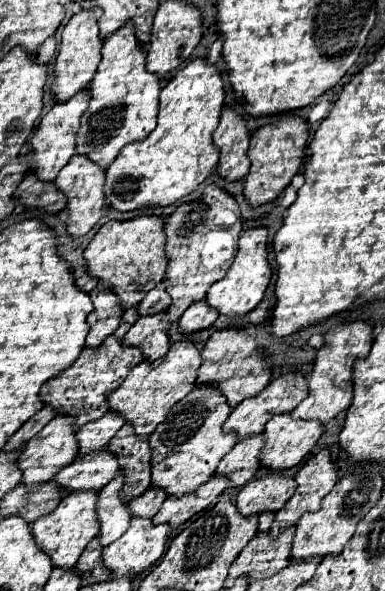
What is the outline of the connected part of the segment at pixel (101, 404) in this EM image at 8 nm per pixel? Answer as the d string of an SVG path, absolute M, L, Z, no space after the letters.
M113 335L105 339L105 343L99 349L83 349L73 367L57 375L57 379L51 379L41 387L39 397L45 405L53 407L57 415L71 415L75 417L73 427L79 429L89 421L95 421L107 413L107 397L113 393L127 377L127 373L143 361L141 351L137 347L123 347L121 341L117 341Z

